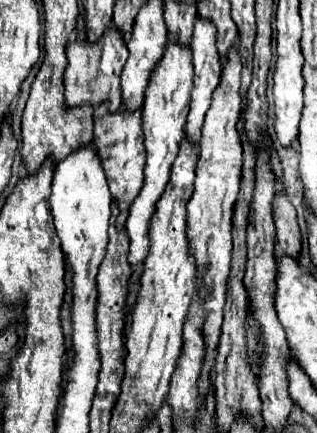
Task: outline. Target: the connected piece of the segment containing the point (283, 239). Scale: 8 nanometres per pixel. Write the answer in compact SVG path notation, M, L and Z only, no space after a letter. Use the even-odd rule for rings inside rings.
M277 193L273 199L273 221L275 221L275 257L281 259L283 255L299 257L301 249L301 233L295 217L295 207L289 203L285 193Z

